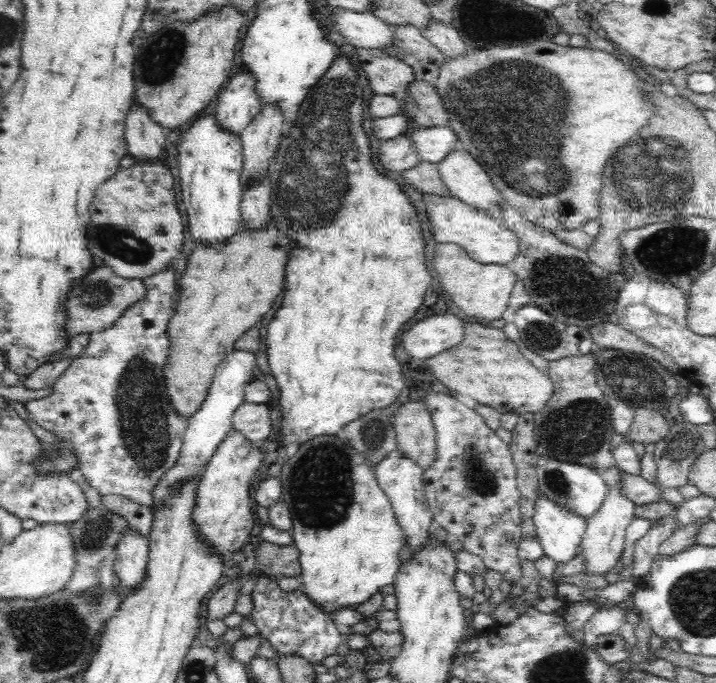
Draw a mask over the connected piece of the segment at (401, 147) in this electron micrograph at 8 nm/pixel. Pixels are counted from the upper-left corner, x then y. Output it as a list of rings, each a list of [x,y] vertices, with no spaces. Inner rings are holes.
[[[407,137],[381,142],[376,150],[376,162],[386,172],[402,172],[412,168],[418,161],[415,152],[411,150]]]

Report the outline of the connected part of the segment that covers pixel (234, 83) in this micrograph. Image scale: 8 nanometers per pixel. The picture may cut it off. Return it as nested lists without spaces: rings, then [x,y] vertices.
[[[237,73],[219,93],[212,117],[215,128],[221,134],[240,137],[262,110],[255,94],[251,92],[252,83],[247,76]]]

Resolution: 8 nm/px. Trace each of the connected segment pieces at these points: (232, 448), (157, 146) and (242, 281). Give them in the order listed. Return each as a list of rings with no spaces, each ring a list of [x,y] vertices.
[[[230,429],[202,471],[195,489],[190,524],[197,542],[207,550],[207,554],[220,559],[229,558],[248,538],[254,525],[251,508],[256,504],[248,490],[252,488],[253,476],[263,457],[258,445],[246,442],[241,434]]]
[[[135,106],[126,116],[124,136],[127,155],[139,163],[158,160],[168,143],[165,140],[167,133],[150,122]]]
[[[273,228],[265,234],[244,235],[241,230],[241,234],[234,236],[233,242],[226,247],[217,247],[216,249],[198,249],[194,250],[189,256],[189,260],[186,266],[186,271],[182,274],[182,278],[179,280],[179,286],[181,288],[180,293],[177,294],[174,305],[174,312],[172,316],[167,320],[166,337],[168,337],[168,353],[165,354],[165,359],[162,365],[162,378],[163,378],[163,392],[165,392],[167,398],[167,404],[169,404],[169,410],[173,412],[178,418],[186,419],[192,418],[200,405],[207,397],[209,386],[212,384],[213,376],[218,363],[230,352],[235,350],[235,342],[248,330],[255,326],[256,322],[260,322],[262,315],[266,314],[274,302],[274,298],[280,294],[280,286],[282,286],[282,260],[286,258],[286,242],[282,240],[282,236],[276,232]]]

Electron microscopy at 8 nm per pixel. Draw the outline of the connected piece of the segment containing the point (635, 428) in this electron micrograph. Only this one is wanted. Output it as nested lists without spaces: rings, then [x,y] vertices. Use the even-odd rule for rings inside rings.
[[[648,407],[633,409],[633,417],[626,432],[626,438],[632,442],[655,443],[669,431],[660,411]]]

